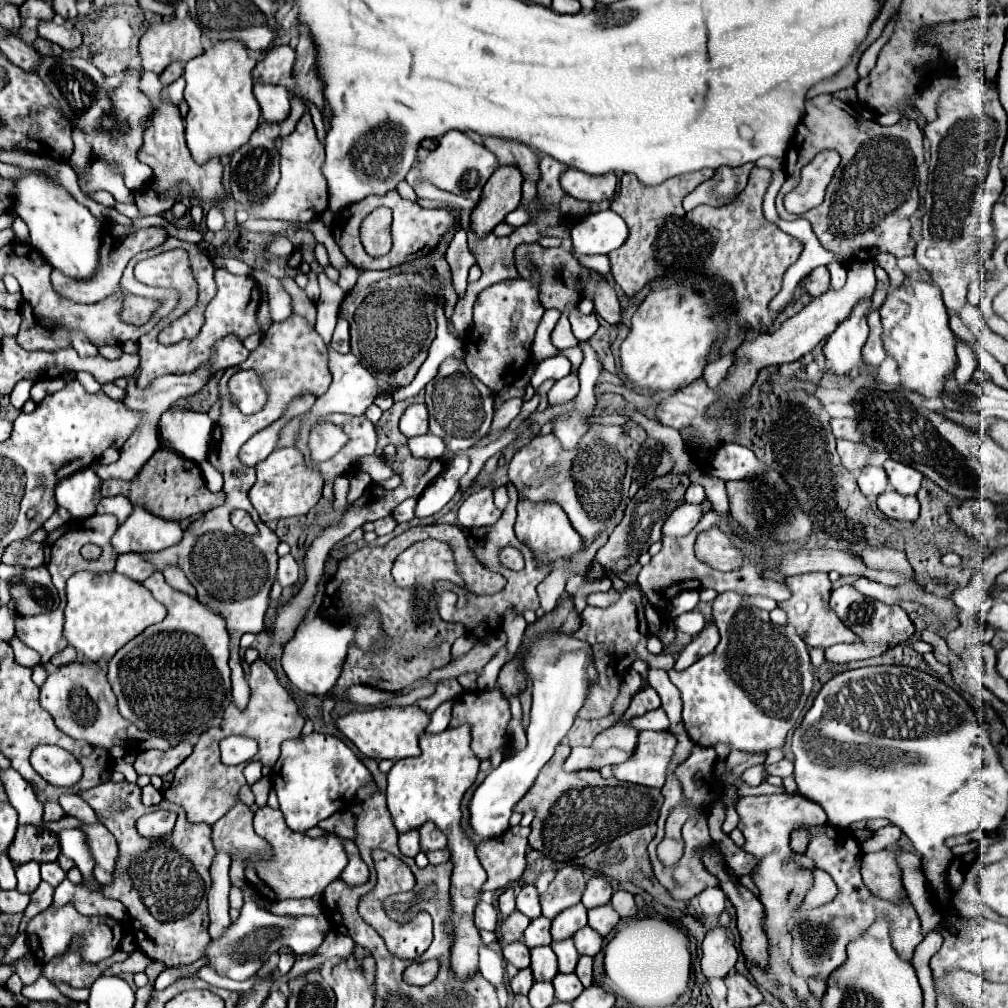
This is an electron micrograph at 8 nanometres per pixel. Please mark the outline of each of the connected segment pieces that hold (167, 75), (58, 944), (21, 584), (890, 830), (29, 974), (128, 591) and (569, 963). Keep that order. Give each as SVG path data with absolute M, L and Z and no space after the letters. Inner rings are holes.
M174 62L174 64L170 64L170 66L162 72L162 76L160 76L162 84L168 86L168 84L172 84L174 80L178 80L178 78L182 76L182 70L184 70L184 62Z
M66 904L62 908L48 908L44 912L40 912L38 916L34 916L28 922L26 928L26 936L28 936L28 944L32 948L32 954L38 962L46 964L56 956L62 956L70 944L72 938L80 938L80 956L86 962L100 962L104 958L110 958L116 950L124 936L122 924L109 916L85 916L78 914L76 908L72 904Z
M44 566L26 568L22 574L12 576L10 596L16 602L18 614L36 616L58 608L58 592Z
M890 824L890 826L886 826L886 828L874 832L874 836L872 836L872 838L866 842L866 846L862 846L862 848L864 848L864 852L882 850L882 848L888 848L888 846L896 844L900 836L902 836L902 830Z
M18 960L14 966L16 966L16 974L20 976L20 980L22 980L24 986L34 984L38 980L38 976L40 976L40 966L36 966L34 960L30 960L30 962Z
M76 572L68 578L68 604L64 610L64 638L80 656L90 662L112 658L126 642L138 636L150 624L158 624L166 610L144 590L140 582L132 582L122 574Z
M562 940L562 942L552 942L552 950L556 952L558 956L558 970L562 974L570 974L576 970L576 964L578 964L578 950L574 946L572 940Z

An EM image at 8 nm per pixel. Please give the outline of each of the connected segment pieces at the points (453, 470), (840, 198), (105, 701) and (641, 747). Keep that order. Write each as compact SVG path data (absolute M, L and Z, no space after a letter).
M460 454L450 464L446 464L444 474L440 478L436 478L418 498L418 504L414 510L416 518L432 516L440 508L444 508L448 504L448 500L458 492L458 482L466 474L468 466L470 466L470 460L466 454Z
M820 94L806 102L806 116L796 128L796 136L792 140L794 150L836 150L842 156L842 164L834 174L826 190L826 198L820 206L808 210L802 218L810 220L814 234L822 242L824 248L842 254L848 262L856 256L856 260L870 260L876 252L890 252L898 258L912 256L910 248L910 218L918 208L918 178L916 170L924 162L922 148L924 134L918 124L910 118L898 120L894 126L880 126L874 120L862 118L860 112L850 108L846 102L834 98L832 94Z
M68 664L48 674L44 686L40 688L40 704L54 718L56 726L74 740L86 740L92 746L124 746L130 740L142 742L142 748L160 748L166 750L170 744L164 738L156 738L148 732L138 730L132 722L124 720L116 706L116 696L108 686L106 674L90 664Z
M640 732L640 742L634 754L626 762L612 766L614 778L650 788L662 788L666 780L666 766L674 748L676 738L670 732Z

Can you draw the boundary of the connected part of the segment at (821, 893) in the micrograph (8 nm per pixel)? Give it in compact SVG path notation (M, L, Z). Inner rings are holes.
M818 868L812 870L812 878L814 878L814 882L812 882L810 890L806 892L802 904L822 906L822 904L830 902L836 896L836 884L832 882L832 878L824 870L818 870Z

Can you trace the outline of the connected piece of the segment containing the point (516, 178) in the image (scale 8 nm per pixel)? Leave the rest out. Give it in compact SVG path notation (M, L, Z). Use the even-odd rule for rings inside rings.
M500 166L486 182L476 208L470 214L470 228L478 238L488 236L504 216L520 204L522 174L512 166Z

